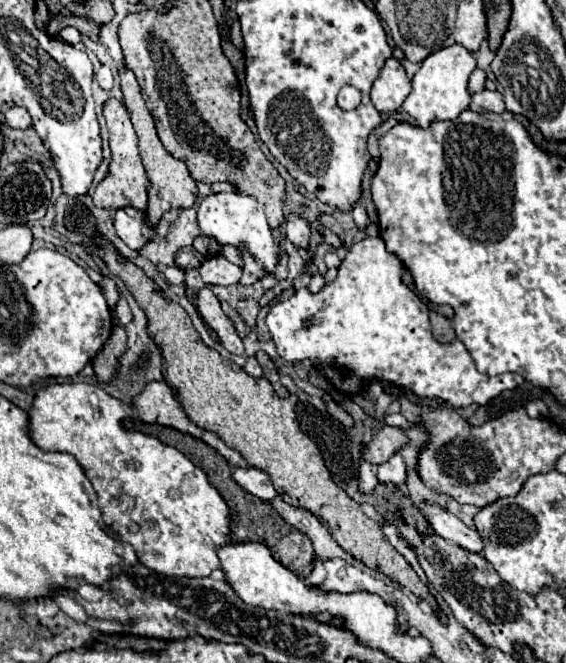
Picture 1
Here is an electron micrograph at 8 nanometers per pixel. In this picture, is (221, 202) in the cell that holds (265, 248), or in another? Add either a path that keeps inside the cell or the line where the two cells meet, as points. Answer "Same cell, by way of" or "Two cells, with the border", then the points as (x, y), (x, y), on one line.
Same cell, by way of (265, 252), (227, 222)

